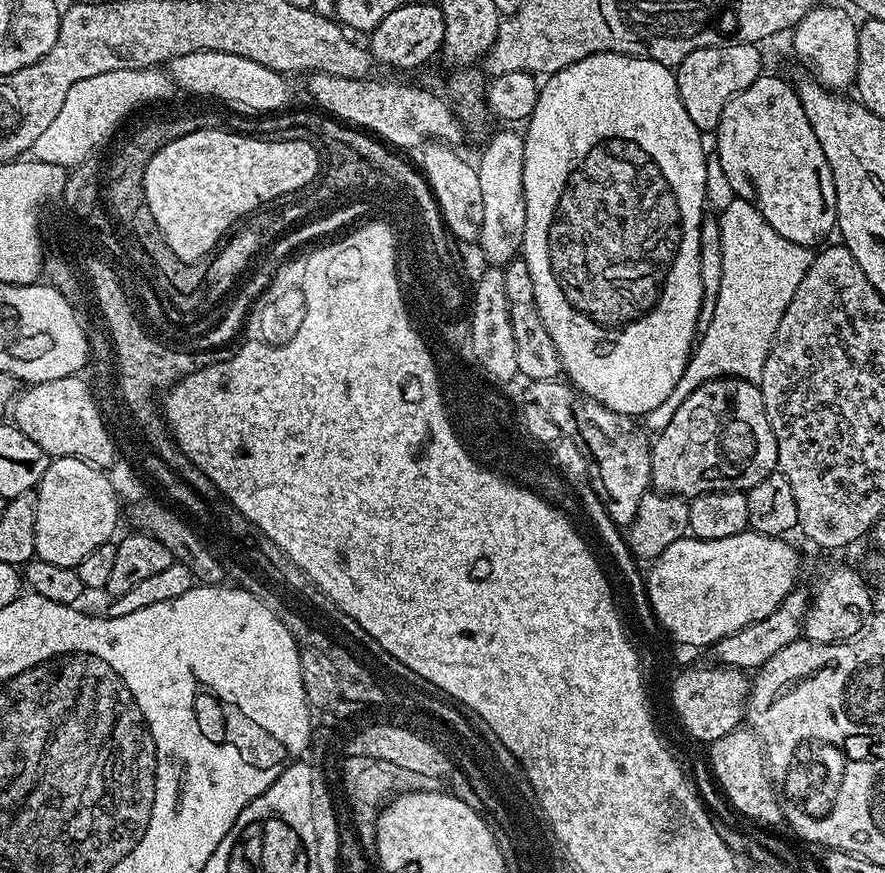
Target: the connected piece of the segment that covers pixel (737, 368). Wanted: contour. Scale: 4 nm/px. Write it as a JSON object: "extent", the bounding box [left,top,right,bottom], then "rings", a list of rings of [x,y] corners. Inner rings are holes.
{"extent":[676,198,814,397],"rings":[[[739,198],[730,202],[730,206],[719,213],[721,238],[722,238],[722,282],[721,290],[718,292],[717,306],[714,309],[714,316],[710,319],[707,328],[699,333],[698,339],[692,350],[692,357],[688,359],[686,370],[682,374],[682,378],[678,378],[678,386],[676,392],[685,397],[694,390],[698,390],[700,384],[704,384],[707,380],[715,380],[721,376],[736,376],[739,380],[750,380],[759,382],[762,378],[762,370],[766,366],[766,358],[772,349],[772,343],[776,337],[778,330],[778,322],[782,322],[782,314],[786,310],[786,306],[790,306],[790,302],[794,298],[794,290],[798,290],[798,282],[802,282],[802,278],[806,278],[806,270],[810,270],[810,262],[814,255],[813,249],[803,248],[800,244],[790,242],[790,238],[782,238],[782,234],[778,234],[778,230],[774,230],[774,226],[770,226],[770,222],[766,222],[766,218],[762,218],[762,214],[748,200]]]}

